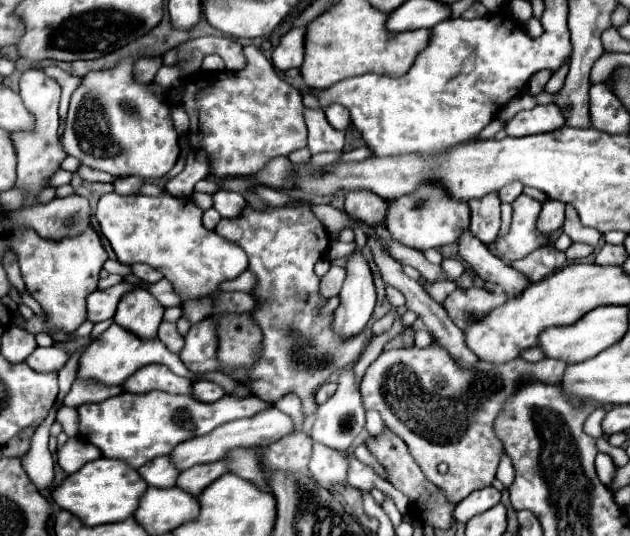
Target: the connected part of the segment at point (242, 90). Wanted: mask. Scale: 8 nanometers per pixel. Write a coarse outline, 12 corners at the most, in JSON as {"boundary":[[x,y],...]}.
{"boundary":[[261,48],[189,76],[191,146],[217,180],[303,148],[299,90]]}

